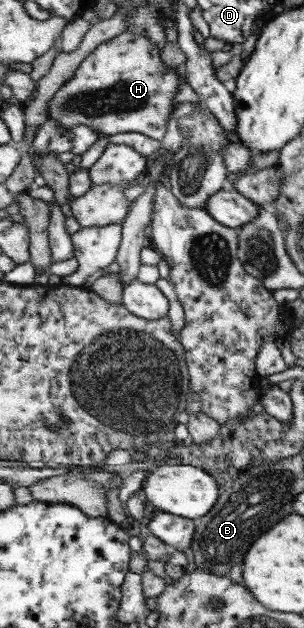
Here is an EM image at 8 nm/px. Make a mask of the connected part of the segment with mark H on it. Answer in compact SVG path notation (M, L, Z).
M125 32L104 44L100 44L89 54L74 72L74 78L64 83L61 90L50 100L50 117L66 127L86 125L94 131L106 134L137 132L157 139L166 136L167 122L176 106L176 98L180 96L180 83L184 76L180 68L173 68L163 61L162 49L154 46L151 39L141 34Z

